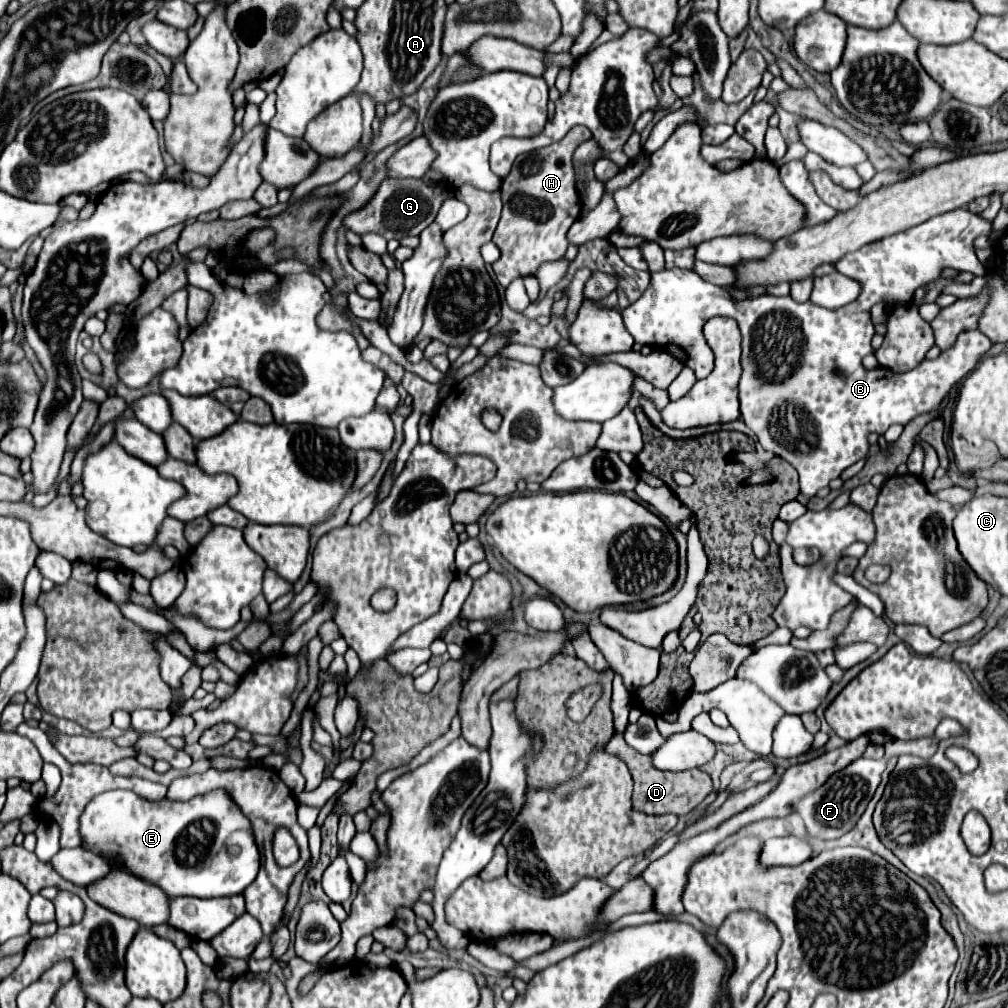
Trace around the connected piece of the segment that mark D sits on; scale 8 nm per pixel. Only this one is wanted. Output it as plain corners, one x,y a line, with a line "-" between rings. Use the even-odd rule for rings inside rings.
614,733
606,749
612,749
614,755
620,755
624,763
628,765
632,779
634,779
634,795
632,795
632,807
634,811
646,813
646,815
664,815
664,813
674,813
674,815
686,815
694,811
704,797
712,791
712,779
700,771
700,769
690,769
690,771
660,771
652,765
650,755
642,755
636,749
632,749
624,741
624,733

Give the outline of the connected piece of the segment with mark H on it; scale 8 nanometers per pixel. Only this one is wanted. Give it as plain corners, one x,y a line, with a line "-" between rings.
572,127
564,139
544,149
518,155
510,175
502,181
504,209
492,237
502,253
492,265
502,287
508,287
518,277
534,275
544,261
564,257
568,247
566,233
582,213
582,199
574,181
572,155
576,147
588,139
592,139
592,133
586,127

